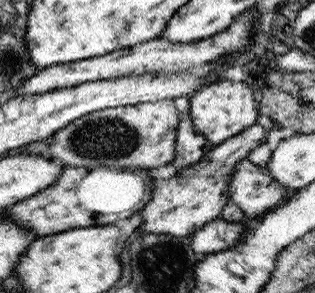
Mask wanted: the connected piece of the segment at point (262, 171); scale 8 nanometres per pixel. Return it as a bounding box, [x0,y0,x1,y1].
[229,158,291,218]

